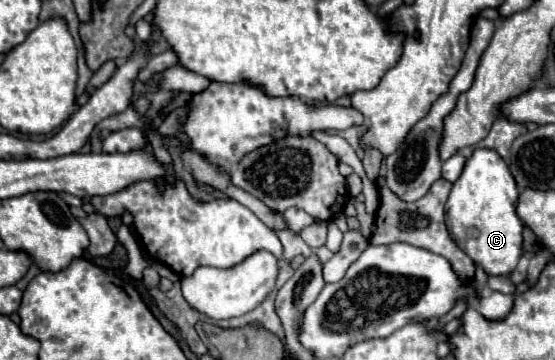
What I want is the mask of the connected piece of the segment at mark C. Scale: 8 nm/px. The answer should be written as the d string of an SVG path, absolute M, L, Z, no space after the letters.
M476 149L466 161L446 203L446 225L456 245L486 271L486 275L508 277L522 257L522 221L516 213L518 187L508 165L492 149Z

